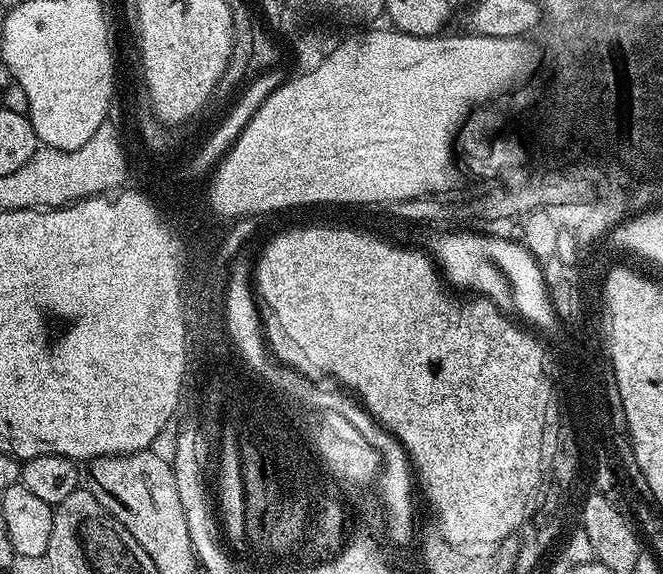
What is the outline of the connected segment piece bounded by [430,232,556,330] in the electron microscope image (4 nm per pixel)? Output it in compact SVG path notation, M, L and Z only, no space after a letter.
M452 232L449 236L435 237L430 252L443 279L449 285L457 284L460 288L475 282L476 271L483 264L493 264L508 279L508 284L512 287L512 300L516 303L517 310L533 324L531 327L555 329L556 308L549 296L541 261L530 249L524 247L519 239L507 240L504 236L483 236L480 232Z

